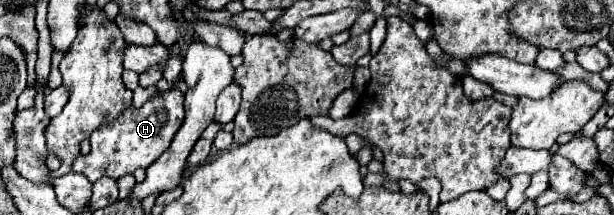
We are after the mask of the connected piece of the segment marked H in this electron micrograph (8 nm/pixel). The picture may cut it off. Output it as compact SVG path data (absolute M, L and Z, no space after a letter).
M170 89L158 97L152 97L142 107L124 109L112 123L100 125L90 135L90 153L78 155L72 163L72 171L84 173L92 183L104 175L110 179L120 179L136 169L148 169L172 143L176 131L184 123L184 93L180 89Z

